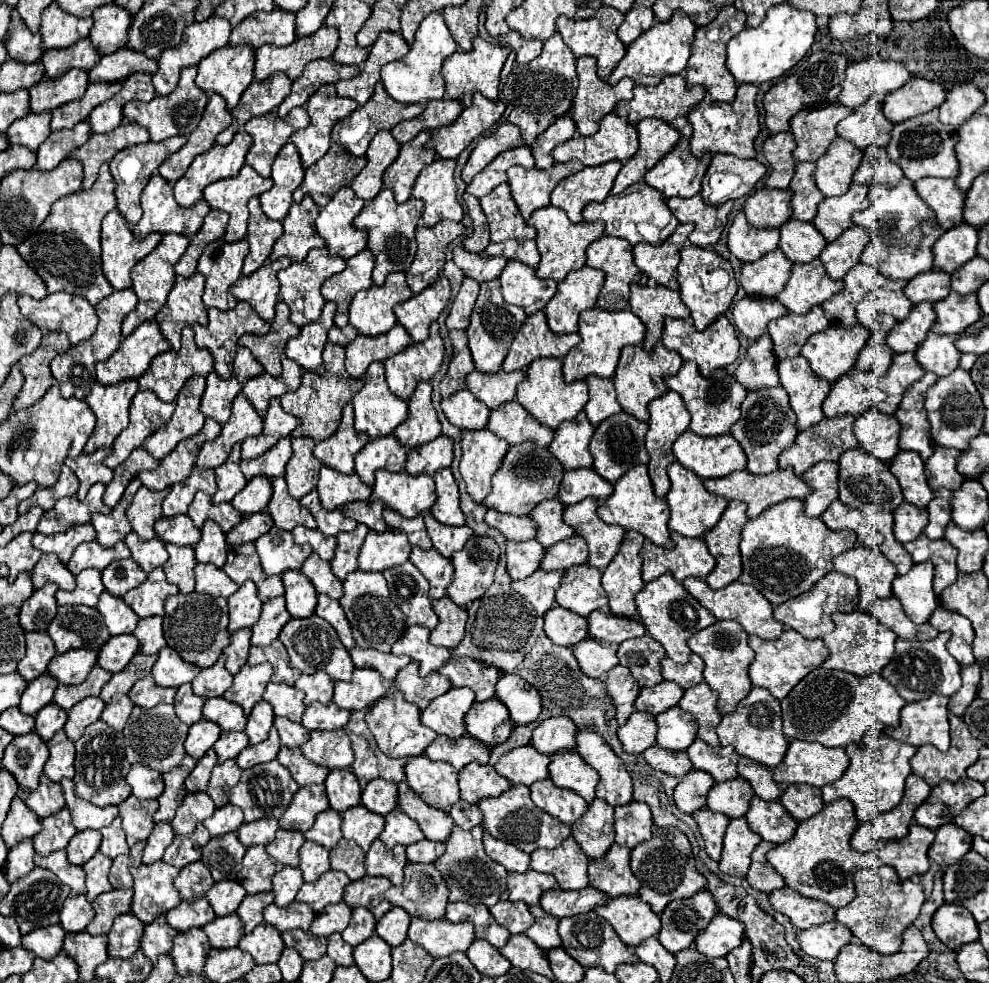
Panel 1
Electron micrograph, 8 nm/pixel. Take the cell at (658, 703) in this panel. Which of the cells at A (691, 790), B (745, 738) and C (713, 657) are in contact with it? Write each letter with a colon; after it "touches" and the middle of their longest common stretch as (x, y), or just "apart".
A: apart
B: apart
C: apart

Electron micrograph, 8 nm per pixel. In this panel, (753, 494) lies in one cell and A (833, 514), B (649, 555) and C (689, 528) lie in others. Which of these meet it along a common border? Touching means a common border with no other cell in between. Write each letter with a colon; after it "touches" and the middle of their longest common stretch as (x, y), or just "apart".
A: apart
B: apart
C: touches (713, 493)

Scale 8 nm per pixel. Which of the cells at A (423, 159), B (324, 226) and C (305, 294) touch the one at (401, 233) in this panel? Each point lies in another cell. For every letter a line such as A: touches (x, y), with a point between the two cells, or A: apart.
A: touches (394, 196)
B: touches (360, 229)
C: apart

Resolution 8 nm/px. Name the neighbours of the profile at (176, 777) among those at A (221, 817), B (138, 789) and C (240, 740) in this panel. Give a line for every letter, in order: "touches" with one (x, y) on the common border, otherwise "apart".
A: apart
B: touches (163, 787)
C: apart

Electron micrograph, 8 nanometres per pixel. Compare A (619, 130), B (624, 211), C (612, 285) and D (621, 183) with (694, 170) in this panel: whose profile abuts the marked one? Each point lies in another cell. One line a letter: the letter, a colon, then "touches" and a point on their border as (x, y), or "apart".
A: apart
B: touches (655, 189)
C: apart
D: touches (662, 158)

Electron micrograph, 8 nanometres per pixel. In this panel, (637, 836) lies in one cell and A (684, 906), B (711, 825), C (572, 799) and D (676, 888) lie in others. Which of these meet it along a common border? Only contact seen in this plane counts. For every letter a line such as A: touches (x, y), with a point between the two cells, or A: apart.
A: apart
B: apart
C: apart
D: touches (644, 841)

